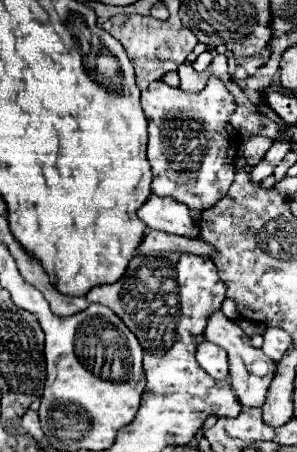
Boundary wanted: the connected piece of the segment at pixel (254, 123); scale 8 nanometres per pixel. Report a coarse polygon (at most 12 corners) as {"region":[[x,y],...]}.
{"region":[[216,56],[216,74],[236,98],[230,124],[246,136],[278,138],[280,124],[266,118],[228,78],[226,58]]}

